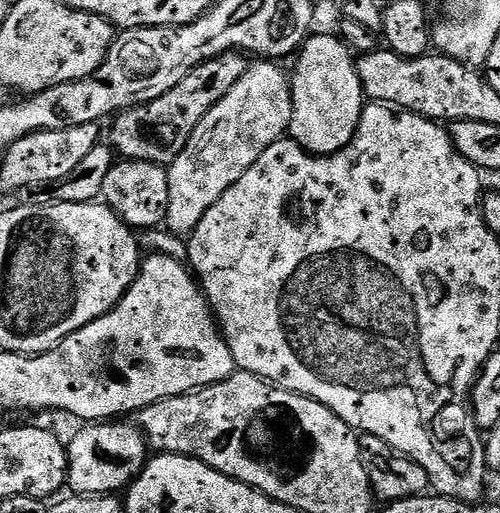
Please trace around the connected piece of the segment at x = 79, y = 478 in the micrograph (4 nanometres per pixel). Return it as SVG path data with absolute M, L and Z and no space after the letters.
M119 419L110 423L87 423L83 430L67 445L67 485L72 494L80 493L114 493L126 490L131 482L138 477L139 472L149 460L149 446L142 429L138 424L122 425Z

